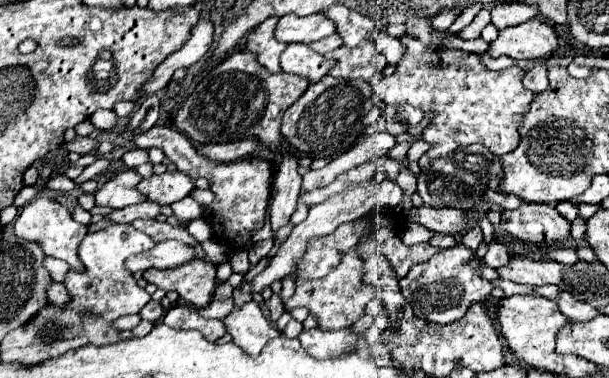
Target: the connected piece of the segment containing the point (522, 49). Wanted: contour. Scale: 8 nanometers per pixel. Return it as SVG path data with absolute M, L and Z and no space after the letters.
M540 18L498 30L498 38L490 42L488 54L492 58L508 56L514 60L540 60L552 54L558 46L554 30Z

